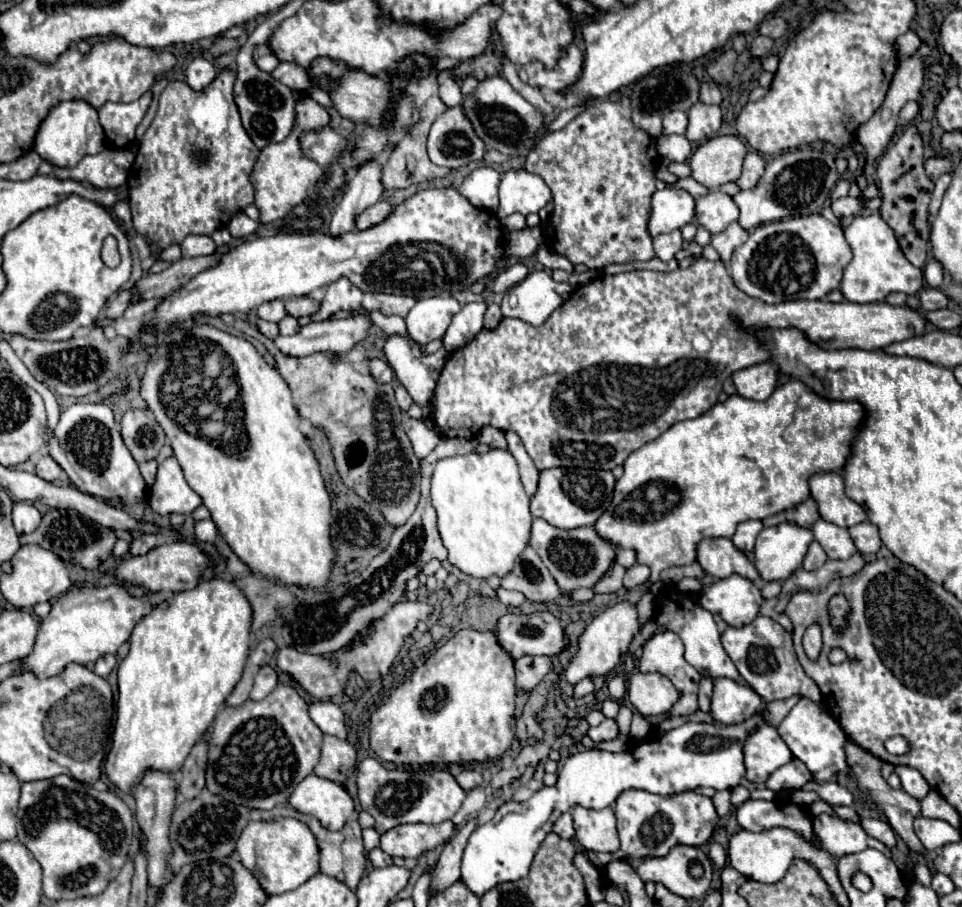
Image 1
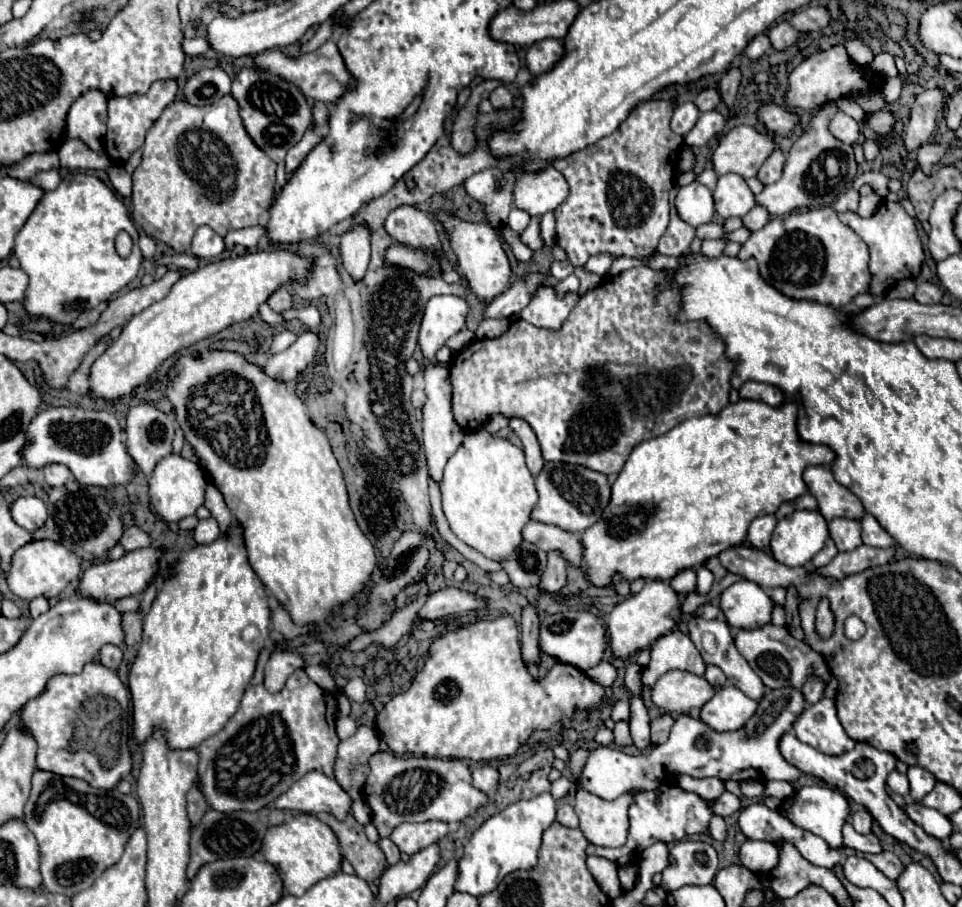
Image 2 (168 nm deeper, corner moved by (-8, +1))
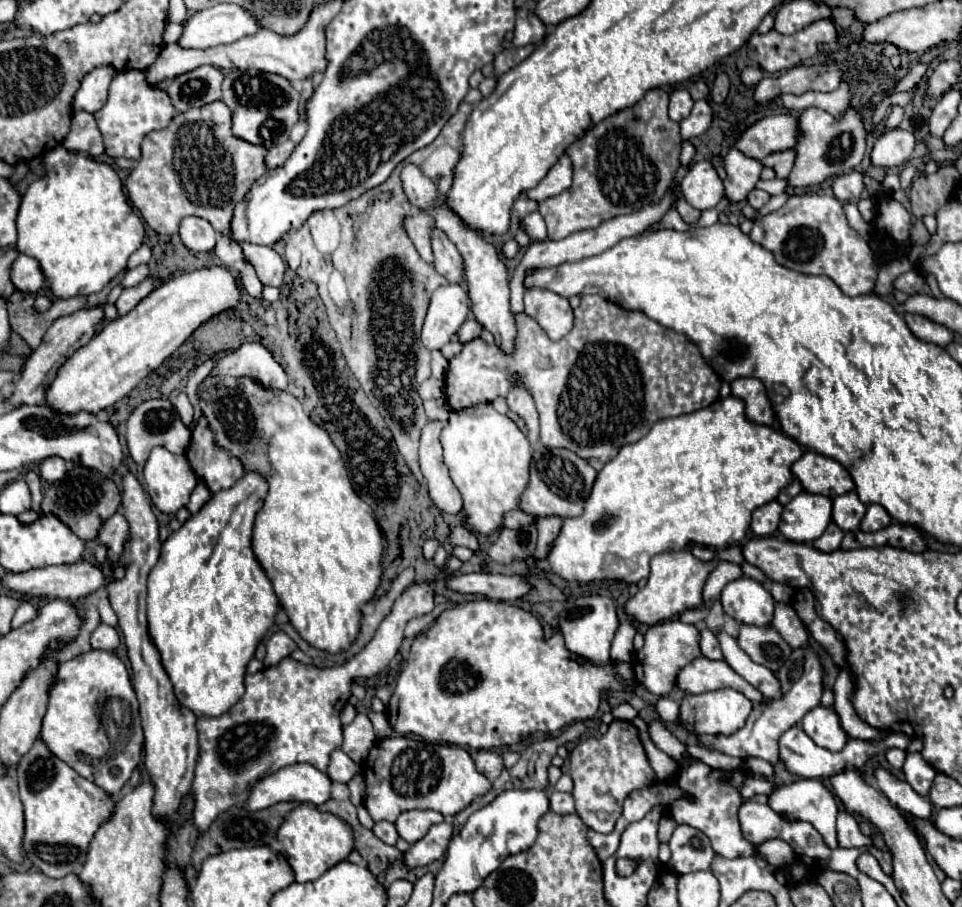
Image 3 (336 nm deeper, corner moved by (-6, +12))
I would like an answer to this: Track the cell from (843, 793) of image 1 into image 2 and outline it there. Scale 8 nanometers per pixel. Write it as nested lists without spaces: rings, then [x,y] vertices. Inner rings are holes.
[[[810,785],[810,787],[802,787],[800,791],[794,793],[792,799],[782,803],[782,815],[786,819],[790,819],[796,827],[806,829],[818,837],[822,837],[832,849],[840,849],[842,847],[842,825],[848,819],[848,801],[846,797],[830,787],[820,787],[820,785]]]

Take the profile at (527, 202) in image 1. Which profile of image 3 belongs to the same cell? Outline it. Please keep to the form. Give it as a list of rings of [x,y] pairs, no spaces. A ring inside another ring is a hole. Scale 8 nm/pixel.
[[[564,154],[564,156],[548,170],[548,174],[538,182],[536,188],[526,190],[526,196],[528,196],[530,200],[542,202],[542,200],[546,200],[546,198],[558,196],[560,192],[564,192],[566,188],[570,188],[570,184],[572,184],[572,164],[570,164],[570,158]]]

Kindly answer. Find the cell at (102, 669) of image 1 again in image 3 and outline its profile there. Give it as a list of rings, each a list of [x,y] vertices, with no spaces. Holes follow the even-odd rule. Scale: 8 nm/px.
[[[100,624],[100,626],[94,630],[90,642],[92,642],[92,648],[106,650],[106,652],[114,652],[114,650],[118,648],[118,644],[120,644],[120,636],[118,636],[118,632],[116,632],[112,626]]]

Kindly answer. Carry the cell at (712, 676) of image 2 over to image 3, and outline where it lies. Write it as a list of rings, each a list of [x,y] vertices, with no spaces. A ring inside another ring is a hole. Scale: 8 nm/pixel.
[[[704,628],[700,632],[700,650],[702,650],[702,656],[706,656],[710,660],[722,660],[722,650],[718,646],[718,640],[716,640],[714,632],[708,628]]]

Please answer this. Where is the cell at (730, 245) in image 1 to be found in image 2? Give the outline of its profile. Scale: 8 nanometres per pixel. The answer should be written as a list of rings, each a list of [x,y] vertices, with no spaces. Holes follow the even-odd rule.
[[[756,205],[754,209],[750,209],[744,215],[742,221],[744,221],[744,227],[748,227],[750,231],[758,231],[758,229],[762,229],[770,221],[770,215],[768,215],[768,211],[764,211],[764,207]]]

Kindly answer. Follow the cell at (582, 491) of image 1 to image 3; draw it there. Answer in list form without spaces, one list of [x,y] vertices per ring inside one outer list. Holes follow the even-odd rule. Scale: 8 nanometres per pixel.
[[[534,448],[532,464],[530,464],[530,484],[522,494],[520,508],[534,518],[542,516],[558,516],[572,518],[584,512],[584,504],[590,496],[590,490],[596,482],[598,472],[580,456],[566,448]]]

